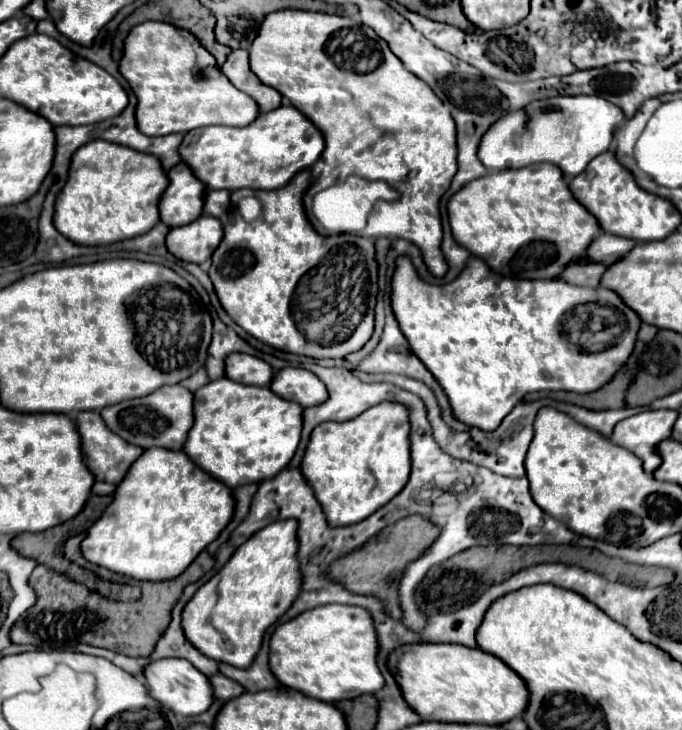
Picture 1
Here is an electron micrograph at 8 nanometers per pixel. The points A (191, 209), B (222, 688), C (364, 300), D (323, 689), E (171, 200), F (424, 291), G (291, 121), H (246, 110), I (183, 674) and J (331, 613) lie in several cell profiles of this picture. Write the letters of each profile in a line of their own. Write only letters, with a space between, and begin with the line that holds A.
A E
B
C
D J
F
G
H
I

